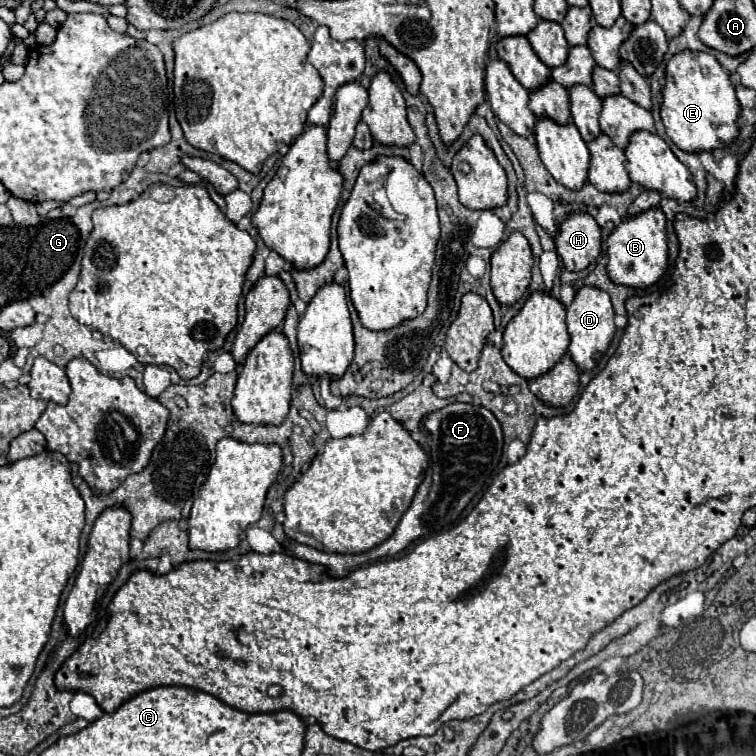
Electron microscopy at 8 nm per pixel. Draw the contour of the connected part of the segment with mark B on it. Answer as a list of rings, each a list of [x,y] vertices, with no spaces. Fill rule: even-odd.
[[[650,208],[646,212],[624,218],[614,232],[608,236],[608,274],[616,284],[626,284],[632,288],[652,286],[666,270],[668,246],[666,246],[666,216],[660,208]]]

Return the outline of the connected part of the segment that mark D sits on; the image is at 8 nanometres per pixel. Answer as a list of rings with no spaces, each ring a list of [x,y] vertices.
[[[584,286],[576,292],[574,302],[568,306],[568,316],[566,316],[566,324],[568,324],[568,334],[570,334],[570,346],[568,346],[568,354],[572,356],[572,360],[584,368],[584,370],[592,370],[600,358],[600,354],[604,354],[610,346],[610,340],[616,332],[616,324],[614,324],[614,308],[610,302],[608,292],[596,288],[596,286]]]

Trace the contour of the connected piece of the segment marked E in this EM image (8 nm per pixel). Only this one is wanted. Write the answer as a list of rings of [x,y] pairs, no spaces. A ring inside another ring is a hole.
[[[682,50],[670,58],[666,64],[666,86],[662,88],[662,108],[660,116],[666,128],[666,134],[672,138],[672,142],[686,150],[686,152],[702,152],[702,150],[714,150],[714,148],[726,148],[732,144],[732,140],[738,136],[738,114],[740,114],[740,102],[734,92],[734,84],[730,82],[728,70],[720,66],[720,62],[708,54],[708,52],[692,52]]]

